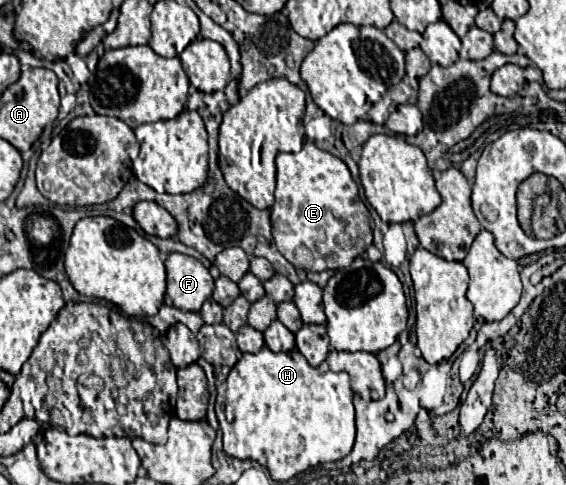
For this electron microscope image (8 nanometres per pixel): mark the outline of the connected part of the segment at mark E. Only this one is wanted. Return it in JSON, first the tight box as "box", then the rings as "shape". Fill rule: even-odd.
{"box":[270,142,372,272],"shape":[[[304,142],[302,150],[296,154],[284,154],[284,152],[278,154],[276,168],[278,168],[276,202],[270,208],[270,214],[272,214],[272,236],[282,256],[296,268],[308,272],[348,268],[350,262],[360,254],[364,254],[366,248],[372,244],[370,212],[358,198],[358,186],[352,180],[348,166],[330,152],[320,150],[314,142]]]}

